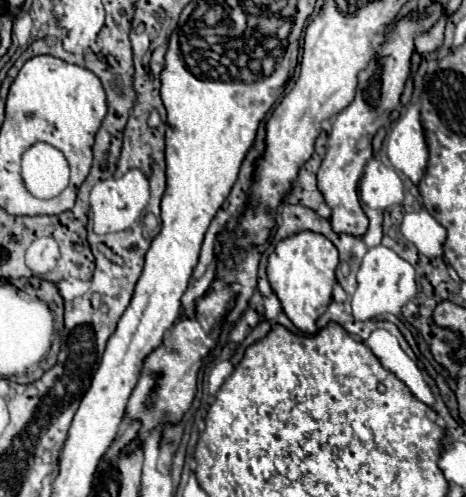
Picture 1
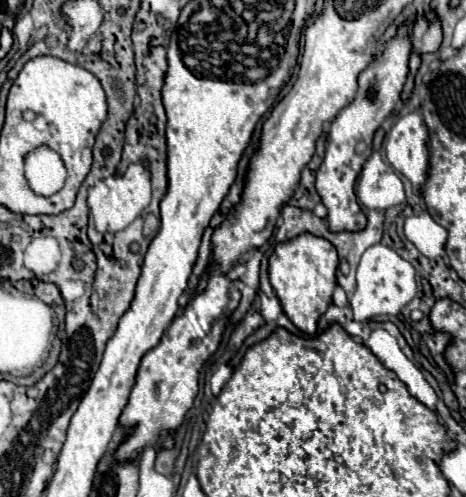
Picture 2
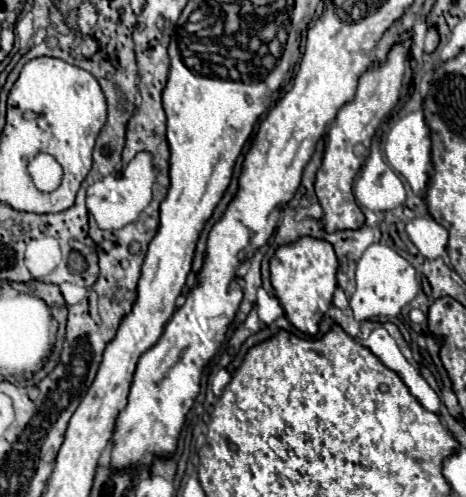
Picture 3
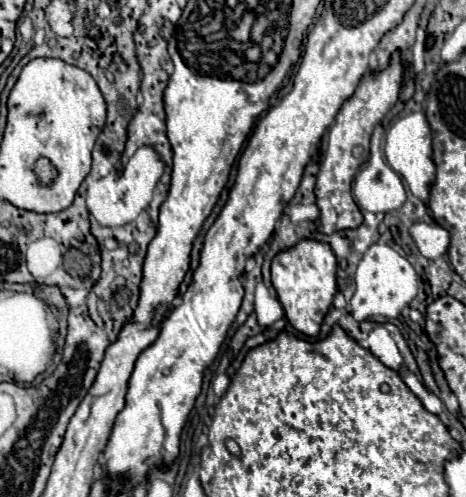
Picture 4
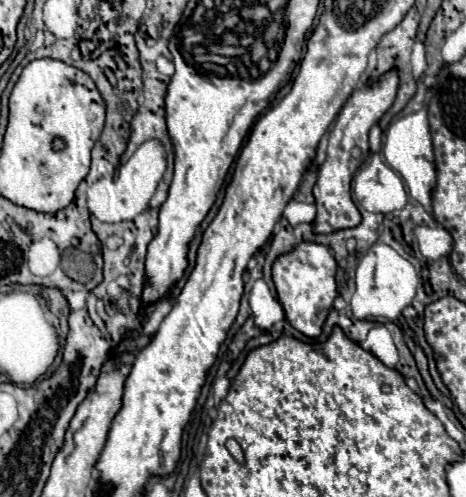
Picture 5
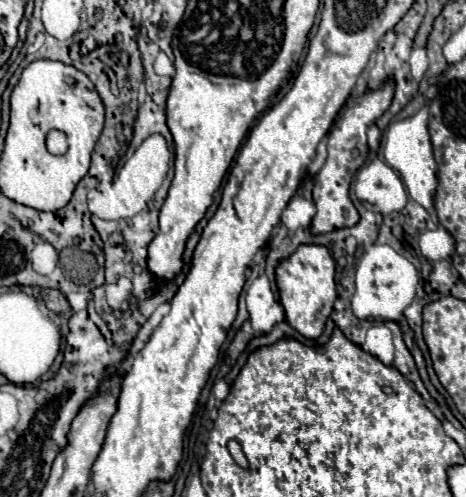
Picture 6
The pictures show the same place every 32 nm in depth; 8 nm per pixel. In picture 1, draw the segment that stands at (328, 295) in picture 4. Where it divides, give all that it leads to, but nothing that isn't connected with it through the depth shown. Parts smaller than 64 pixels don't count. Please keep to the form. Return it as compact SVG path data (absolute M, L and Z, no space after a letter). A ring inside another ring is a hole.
M312 230L296 232L284 240L280 240L274 252L268 258L266 274L272 290L276 292L284 314L292 320L292 324L306 332L316 332L316 320L328 304L332 302L332 286L336 282L336 266L338 266L338 252L336 246L322 234Z

